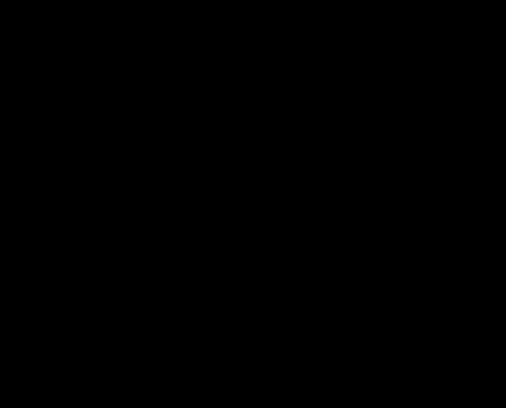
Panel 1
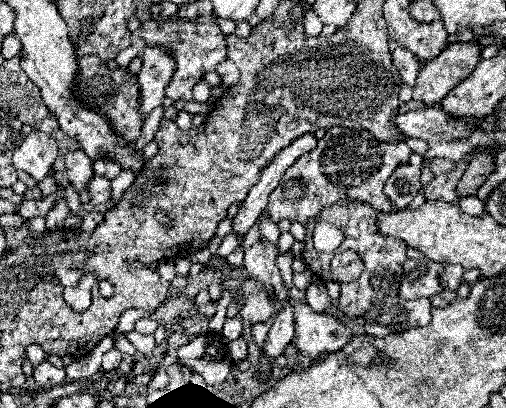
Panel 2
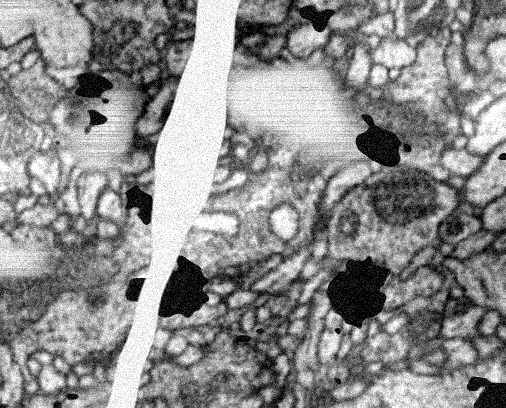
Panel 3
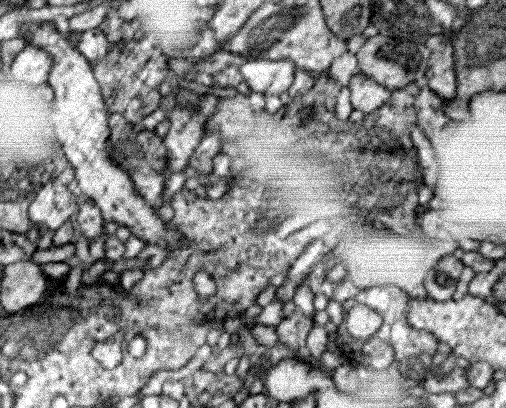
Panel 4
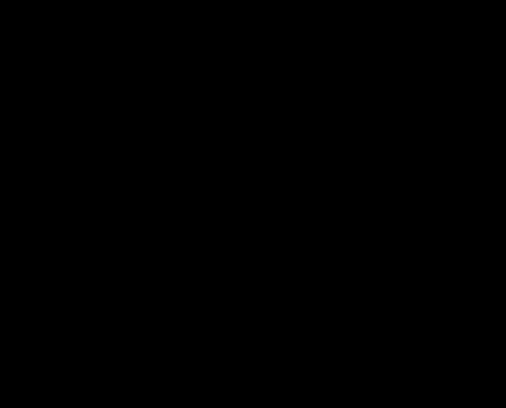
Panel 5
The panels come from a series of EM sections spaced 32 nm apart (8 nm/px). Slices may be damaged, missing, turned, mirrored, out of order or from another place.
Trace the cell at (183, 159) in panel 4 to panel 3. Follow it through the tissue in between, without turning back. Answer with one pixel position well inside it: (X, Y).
(157, 114)

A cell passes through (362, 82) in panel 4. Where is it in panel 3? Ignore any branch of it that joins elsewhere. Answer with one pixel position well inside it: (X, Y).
(392, 53)

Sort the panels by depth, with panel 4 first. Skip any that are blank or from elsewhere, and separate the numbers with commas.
4, 2, 3

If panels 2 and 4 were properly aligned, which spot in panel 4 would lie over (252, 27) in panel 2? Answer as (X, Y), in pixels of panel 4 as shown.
(281, 106)

